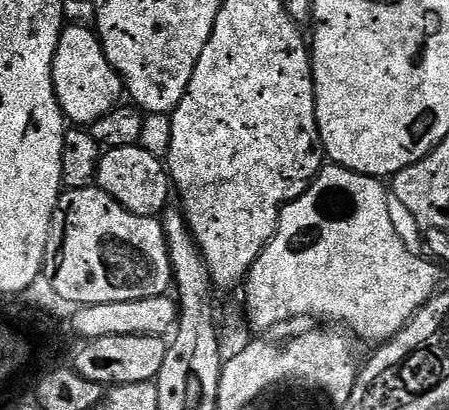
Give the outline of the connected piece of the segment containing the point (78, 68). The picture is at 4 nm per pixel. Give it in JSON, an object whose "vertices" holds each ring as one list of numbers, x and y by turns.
{"vertices":[[69,23,62,29,53,60,53,90,66,122,77,127,93,126,122,104,121,76,107,63,101,40,90,26]]}

